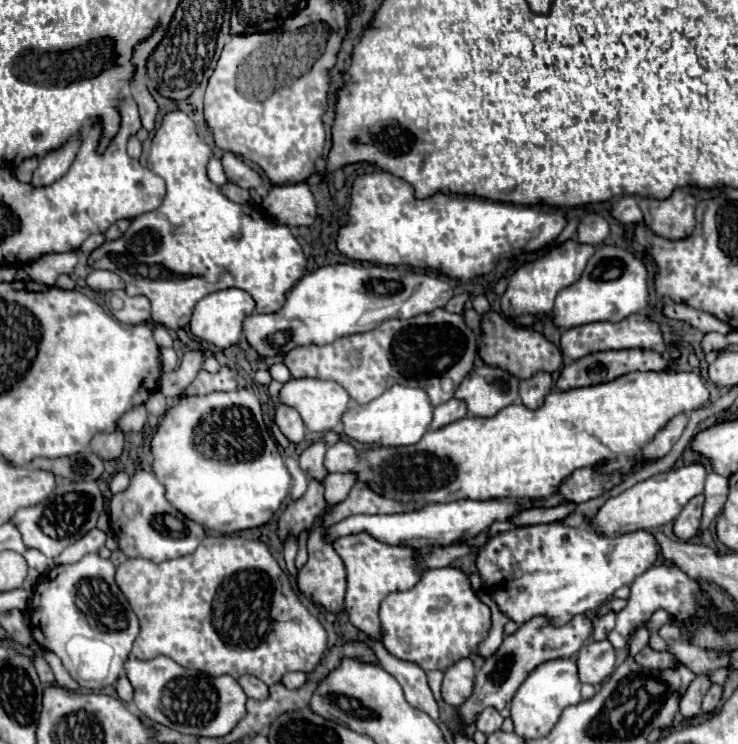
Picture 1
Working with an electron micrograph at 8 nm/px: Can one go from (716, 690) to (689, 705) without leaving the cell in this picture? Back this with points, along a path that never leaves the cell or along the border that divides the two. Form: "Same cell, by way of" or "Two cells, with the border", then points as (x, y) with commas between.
Two cells, with the border (702, 715), (702, 700), (706, 697), (708, 690), (710, 690), (714, 682)

